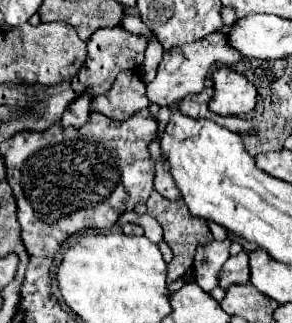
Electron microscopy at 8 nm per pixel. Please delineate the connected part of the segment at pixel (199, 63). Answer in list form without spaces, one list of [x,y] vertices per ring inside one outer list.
[[[207,34],[207,38],[201,38],[199,42],[191,42],[187,46],[175,46],[175,50],[163,52],[163,60],[157,68],[157,76],[151,84],[147,84],[147,98],[151,104],[157,106],[167,106],[171,102],[179,102],[189,94],[197,94],[203,90],[205,84],[205,76],[209,72],[209,68],[217,62],[225,62],[225,64],[235,64],[243,60],[243,56],[229,46],[229,40],[225,34]]]

